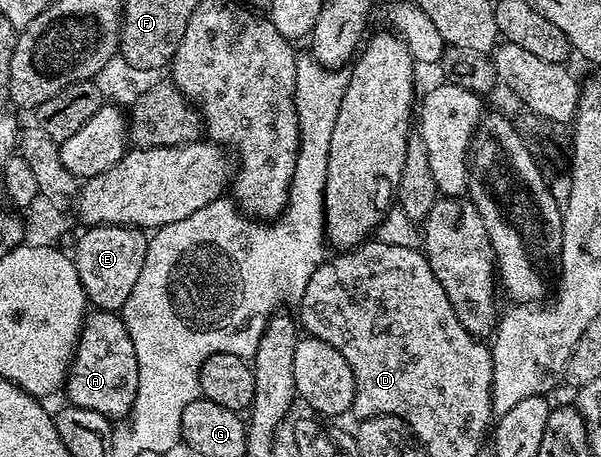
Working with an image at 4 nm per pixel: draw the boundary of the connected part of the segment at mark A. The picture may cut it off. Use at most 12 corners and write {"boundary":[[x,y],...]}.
{"boundary":[[91,309],[64,379],[69,405],[125,418],[136,348],[121,317]]}

